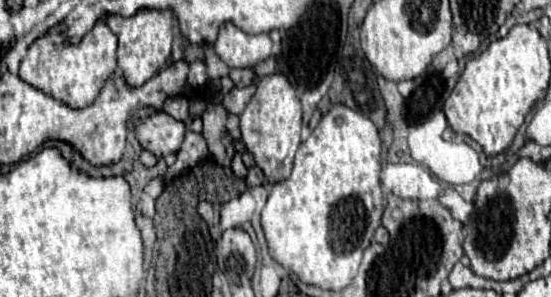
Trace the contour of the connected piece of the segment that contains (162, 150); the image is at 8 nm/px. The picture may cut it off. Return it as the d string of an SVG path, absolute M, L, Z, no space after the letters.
M164 111L148 115L134 121L134 135L142 149L150 151L156 157L166 157L176 153L184 139L184 123L178 123Z

